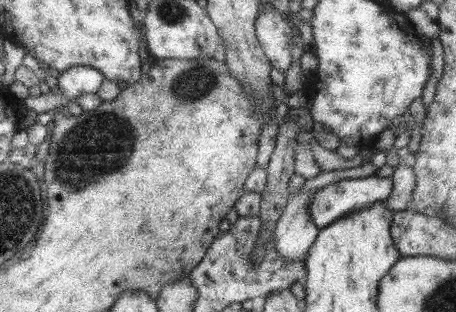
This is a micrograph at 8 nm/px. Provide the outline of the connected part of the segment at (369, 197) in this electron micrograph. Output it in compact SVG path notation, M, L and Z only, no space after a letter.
M375 174L365 178L343 179L315 192L309 205L309 214L312 223L322 230L336 220L346 217L349 212L363 210L374 202L385 202L390 192L392 192L392 176L378 177Z

